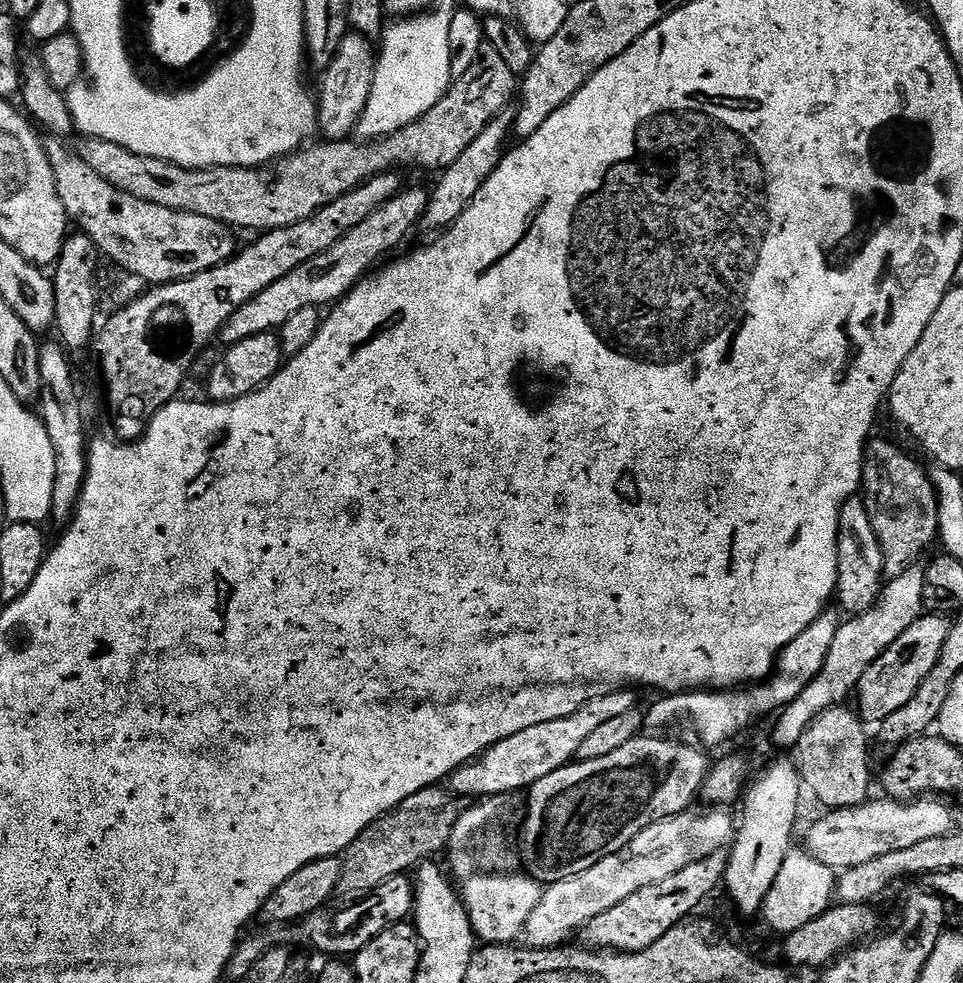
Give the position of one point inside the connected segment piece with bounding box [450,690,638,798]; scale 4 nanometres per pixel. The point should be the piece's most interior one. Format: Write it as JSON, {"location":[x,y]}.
{"location":[517,762]}

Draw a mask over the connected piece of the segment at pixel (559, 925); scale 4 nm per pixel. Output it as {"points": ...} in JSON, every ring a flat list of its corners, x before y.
{"points":[[716,806,705,816,699,816,696,810,689,810,677,816,662,818,662,822,654,822,654,826,646,826,642,834,638,834,618,854,603,856,590,870,582,870,582,874,570,874,570,878,547,885,540,893,538,906,534,906,534,914,530,914,526,936,529,936,531,947,555,948,563,945,572,935,579,933,598,914,606,914,606,910,618,906,630,894,650,886,654,882,662,882,662,878,670,878,670,874,678,874,690,862,702,862,715,852,725,851,734,840,734,820,731,811]]}

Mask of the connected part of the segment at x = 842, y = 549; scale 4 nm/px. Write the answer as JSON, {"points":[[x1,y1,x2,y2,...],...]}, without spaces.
{"points":[[859,495,850,497,840,511,838,526,838,578,835,599,849,617,860,616,876,604,886,583,884,559,874,526,870,526,870,514]]}

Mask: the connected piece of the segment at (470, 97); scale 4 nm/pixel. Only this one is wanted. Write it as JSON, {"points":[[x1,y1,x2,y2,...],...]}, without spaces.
{"points":[[485,43,480,49,478,58,474,58,474,66,466,70,466,74,455,77,442,99,424,115,423,120,410,126,402,126,389,136,368,138,364,144,355,144,355,139,334,140,331,142,313,143,305,146,290,156,281,156,262,168,183,168,169,160,150,158,142,154,134,154,126,150,126,146,118,146,114,142,106,142,97,136,88,136,78,145,81,158,94,170,110,182,118,190,126,194,134,194,134,198,142,198,142,202,155,202,158,206,170,206,170,210,182,210,186,214,202,214,202,218,214,218,227,224,233,230,239,228,260,228,261,233,271,232,274,228,294,226,306,218,310,218,318,210,322,210,330,202,353,192,359,184,364,184,383,172,405,170,404,168,429,168,433,174,458,162,458,157,465,152,466,146,486,130,488,123,499,112,505,111,508,104,513,103,518,92,518,78,506,66,502,54,494,50,494,46]]}

